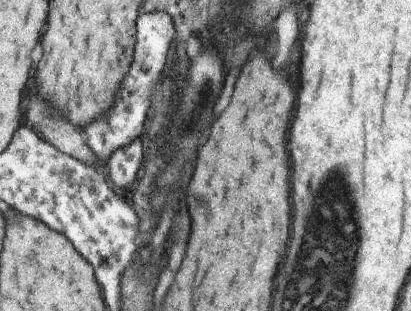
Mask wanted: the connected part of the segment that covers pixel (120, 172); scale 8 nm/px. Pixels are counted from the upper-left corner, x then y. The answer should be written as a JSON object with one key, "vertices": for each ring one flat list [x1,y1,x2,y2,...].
{"vertices":[[133,138,126,146,114,149,106,161,106,177,113,184,117,193,122,193,133,181,137,167,141,167,141,142]]}

